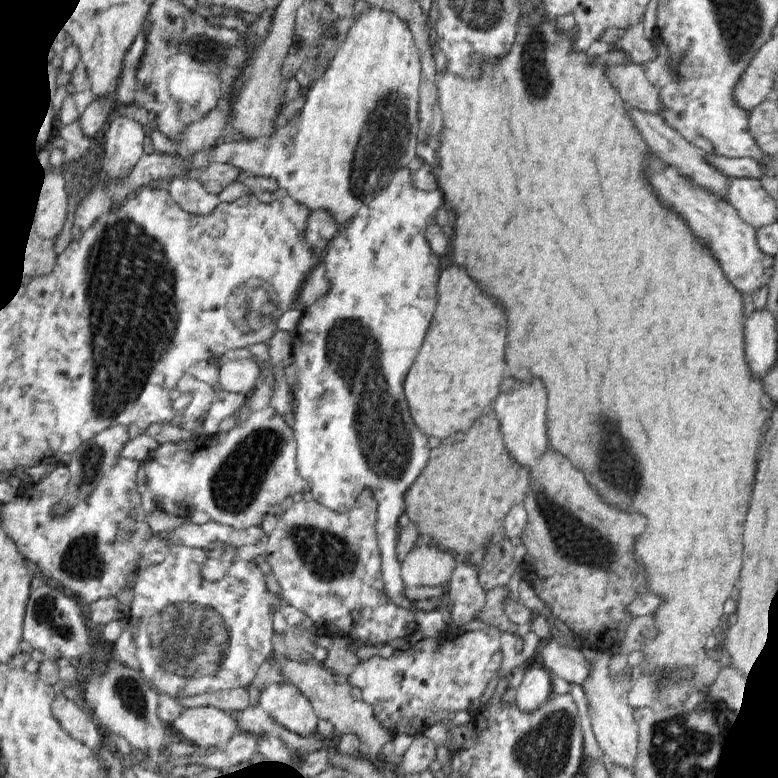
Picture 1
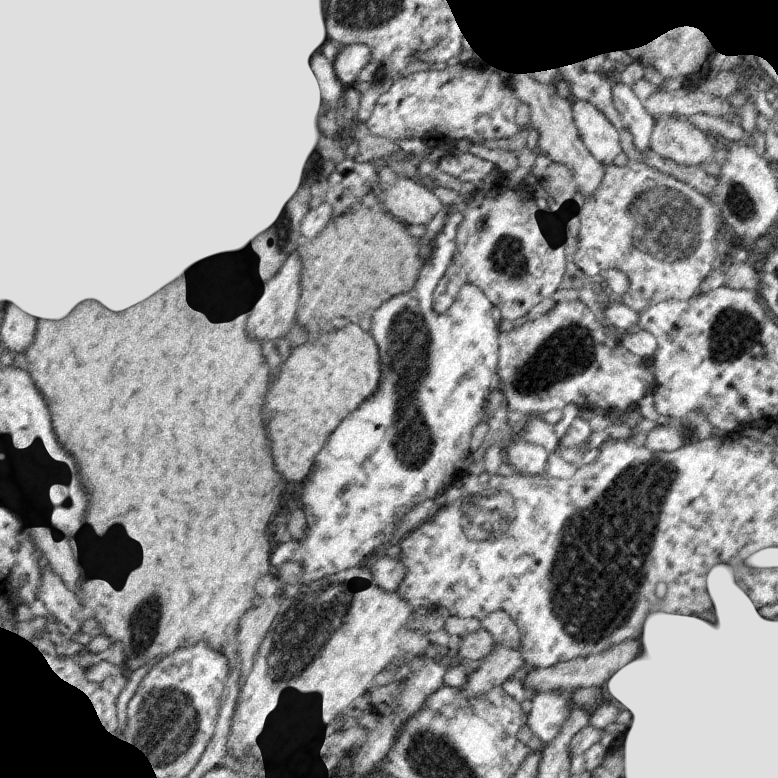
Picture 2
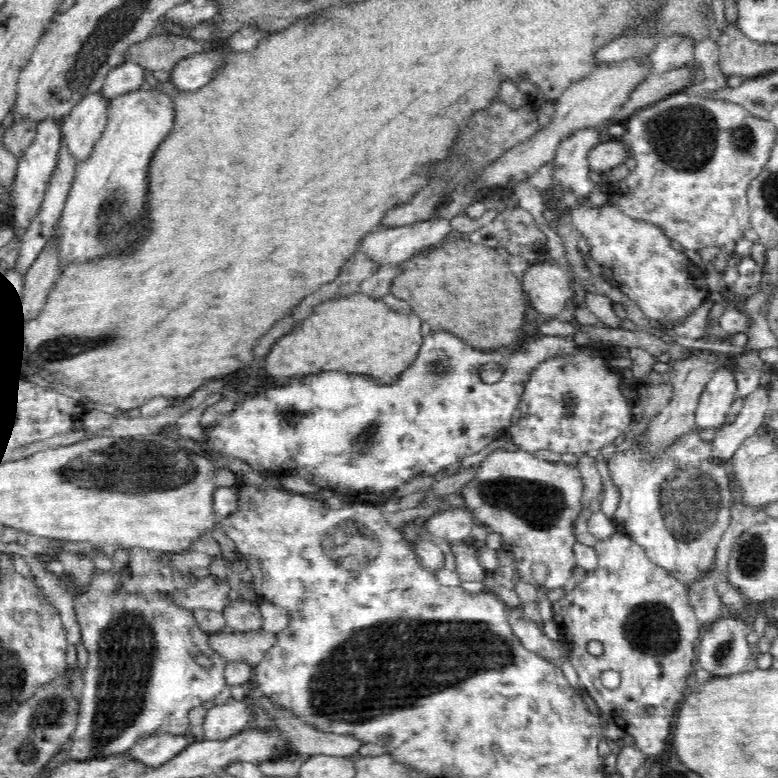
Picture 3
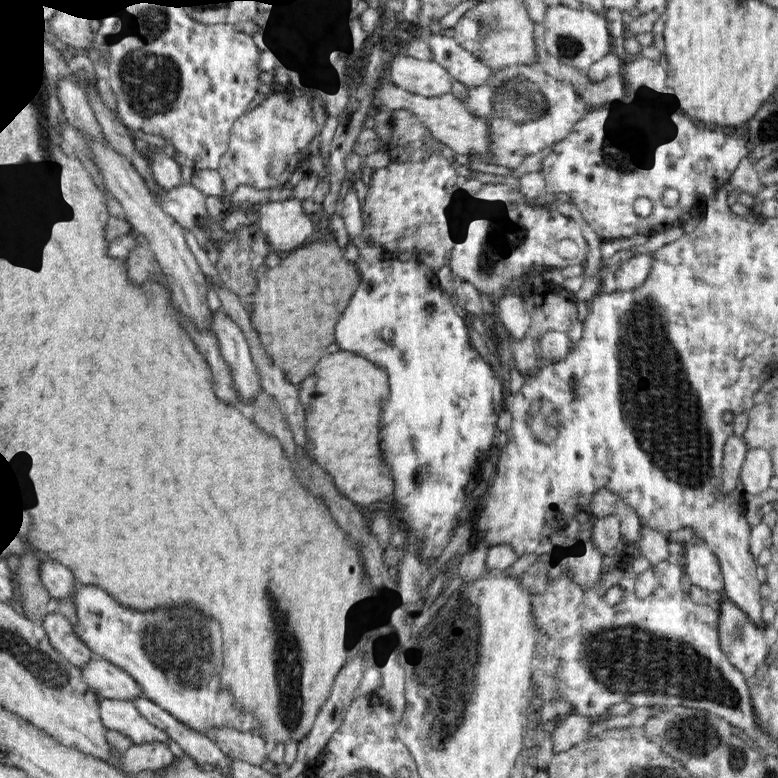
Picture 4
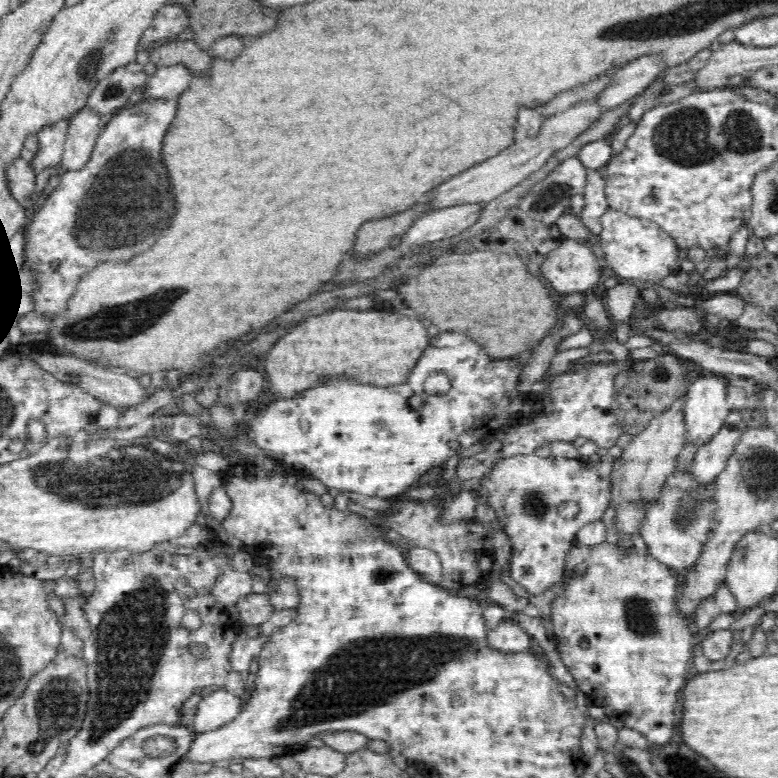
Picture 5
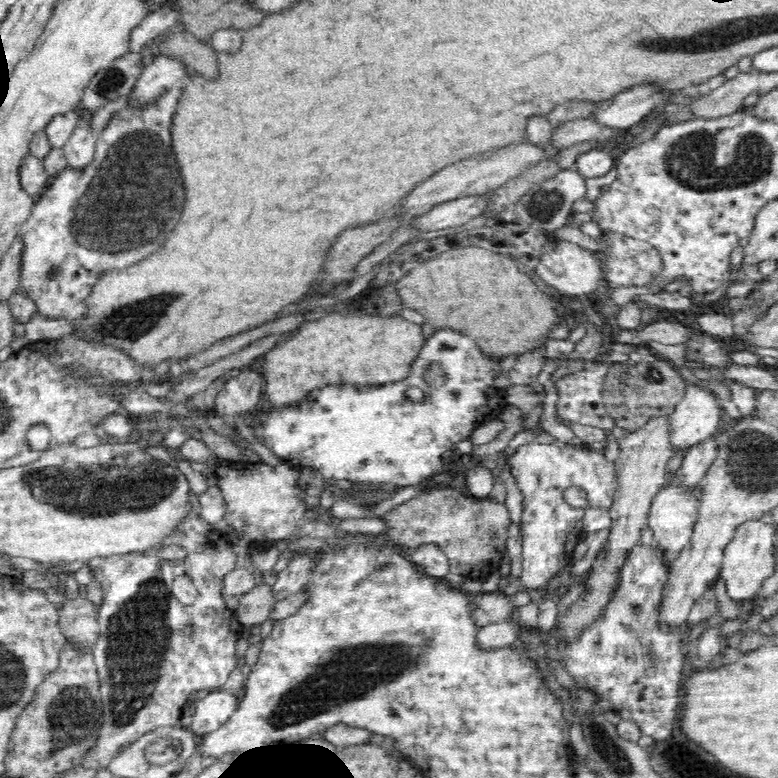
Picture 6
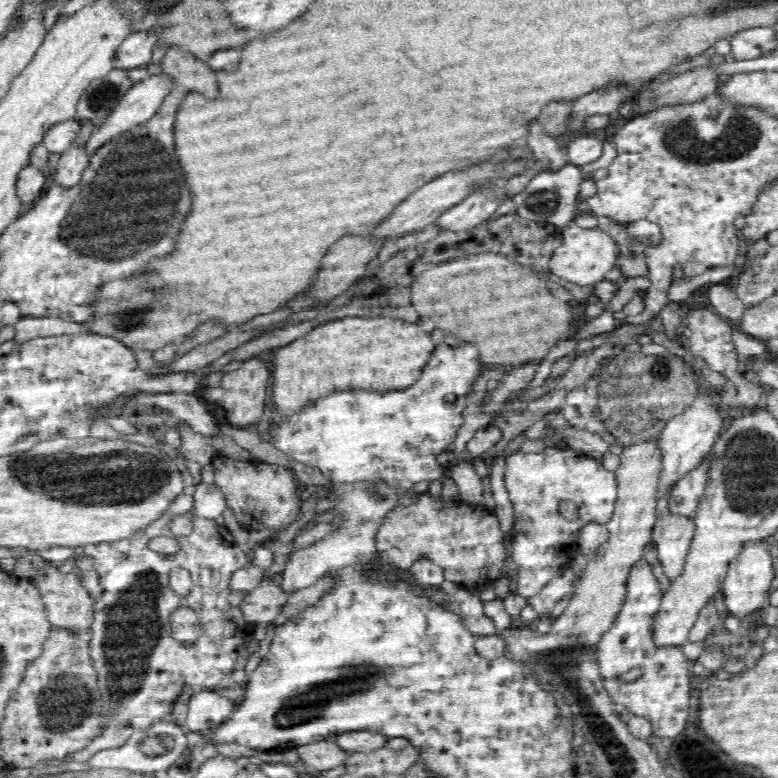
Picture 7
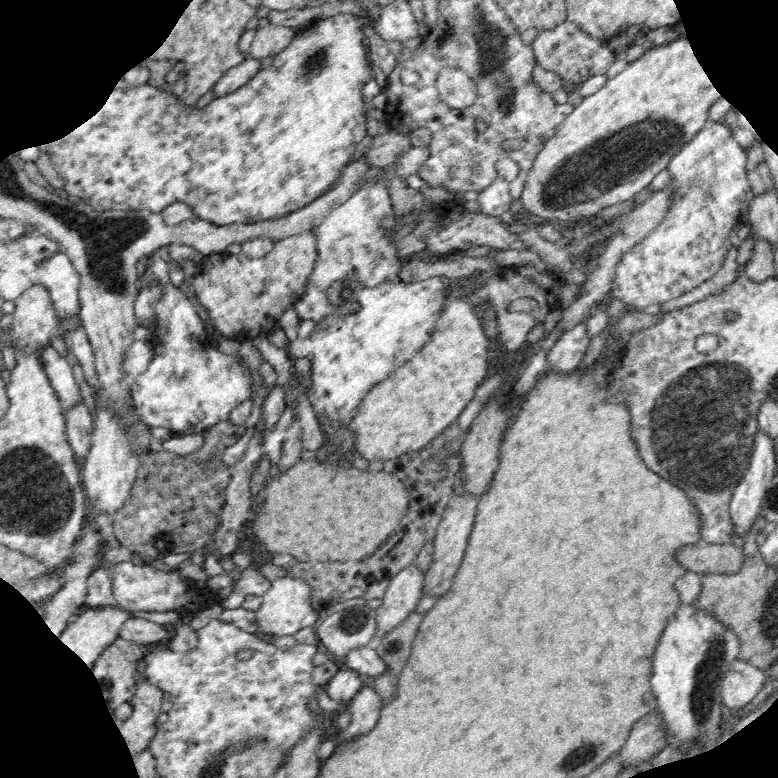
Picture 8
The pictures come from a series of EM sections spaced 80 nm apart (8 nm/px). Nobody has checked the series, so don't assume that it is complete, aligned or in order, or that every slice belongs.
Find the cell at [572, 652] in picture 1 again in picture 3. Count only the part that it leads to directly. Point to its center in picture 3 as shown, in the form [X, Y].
[572, 166]

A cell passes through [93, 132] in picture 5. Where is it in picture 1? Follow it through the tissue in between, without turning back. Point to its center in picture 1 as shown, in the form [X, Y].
[754, 207]

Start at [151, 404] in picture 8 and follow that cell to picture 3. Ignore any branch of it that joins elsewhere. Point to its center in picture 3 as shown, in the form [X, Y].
[532, 503]

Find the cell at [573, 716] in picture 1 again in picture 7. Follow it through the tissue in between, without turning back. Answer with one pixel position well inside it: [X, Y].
[693, 168]

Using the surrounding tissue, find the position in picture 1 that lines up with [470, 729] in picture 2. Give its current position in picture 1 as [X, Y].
[195, 98]

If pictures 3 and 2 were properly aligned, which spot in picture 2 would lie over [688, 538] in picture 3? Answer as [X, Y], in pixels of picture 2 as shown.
[691, 250]

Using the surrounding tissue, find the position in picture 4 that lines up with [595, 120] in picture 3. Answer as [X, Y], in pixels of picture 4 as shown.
[133, 168]

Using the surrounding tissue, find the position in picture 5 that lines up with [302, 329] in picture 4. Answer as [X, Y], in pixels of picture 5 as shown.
[454, 297]

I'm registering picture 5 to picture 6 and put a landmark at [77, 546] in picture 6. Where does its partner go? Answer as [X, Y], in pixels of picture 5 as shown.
[72, 535]

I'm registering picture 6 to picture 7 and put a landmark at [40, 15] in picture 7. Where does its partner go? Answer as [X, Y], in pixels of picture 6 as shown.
[42, 4]

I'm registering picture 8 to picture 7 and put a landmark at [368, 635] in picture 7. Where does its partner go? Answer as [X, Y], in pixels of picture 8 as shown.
[283, 165]

